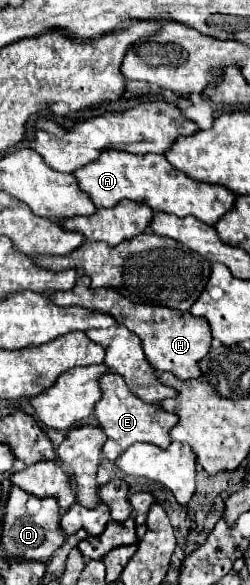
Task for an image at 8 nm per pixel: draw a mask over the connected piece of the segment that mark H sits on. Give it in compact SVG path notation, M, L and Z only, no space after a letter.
M80 275L76 285L70 291L58 291L48 295L56 305L68 307L68 305L80 305L86 309L96 309L112 315L116 323L124 325L126 329L134 331L142 339L144 353L150 361L150 365L158 371L170 371L178 379L194 379L200 375L200 359L210 353L212 349L212 331L204 317L194 317L192 313L182 313L170 307L158 307L158 305L144 305L144 303L132 303L128 297L120 295L114 289L92 289L86 275Z

